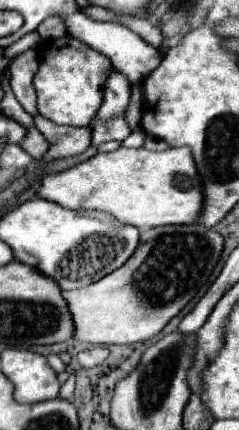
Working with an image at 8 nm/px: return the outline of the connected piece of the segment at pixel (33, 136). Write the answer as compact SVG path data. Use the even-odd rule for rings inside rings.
M31 126L31 128L27 128L27 134L25 134L25 138L19 142L19 146L21 146L29 156L33 156L35 160L39 160L39 158L47 152L49 142L43 138L43 134L39 134L39 130L35 130L35 128Z

